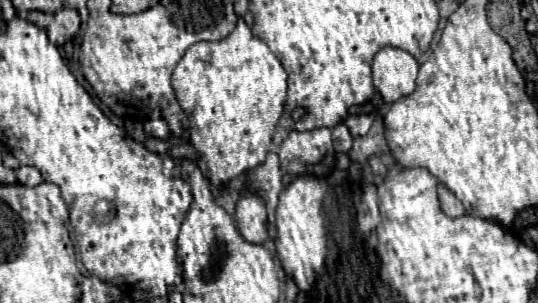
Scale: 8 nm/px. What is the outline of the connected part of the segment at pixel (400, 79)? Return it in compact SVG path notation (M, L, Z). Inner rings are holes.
M382 48L374 56L372 74L374 88L382 94L386 104L392 104L402 96L412 94L416 88L418 62L400 48Z

